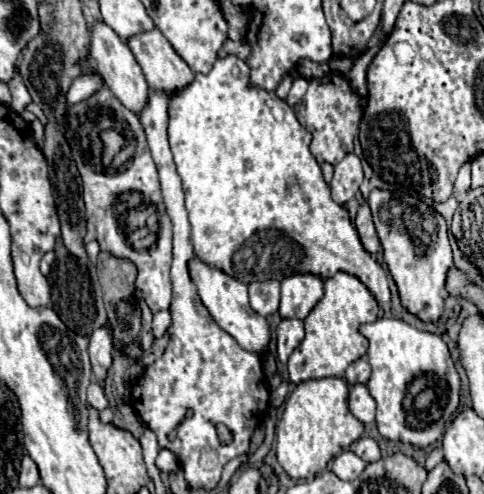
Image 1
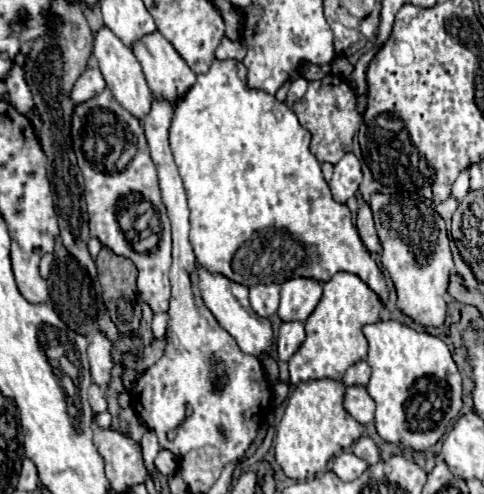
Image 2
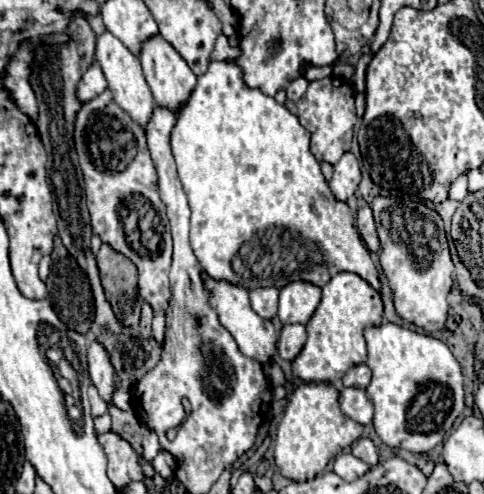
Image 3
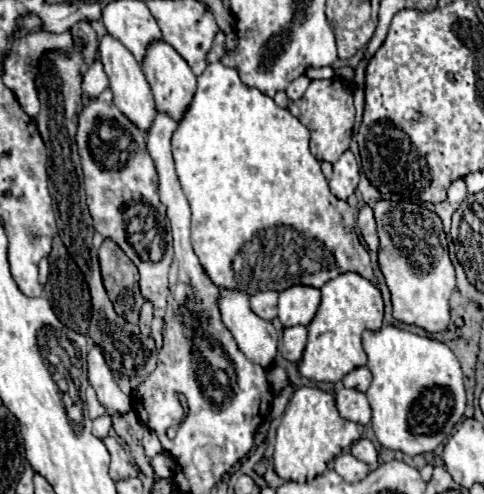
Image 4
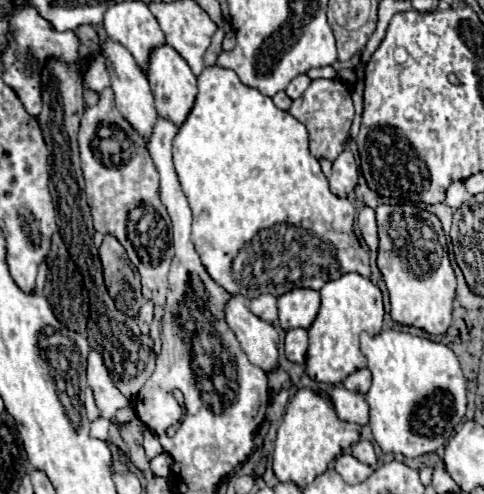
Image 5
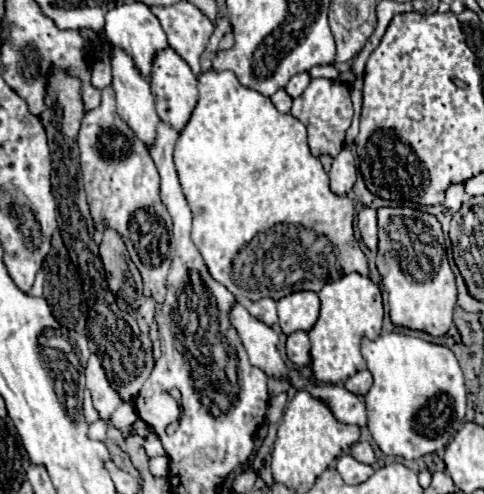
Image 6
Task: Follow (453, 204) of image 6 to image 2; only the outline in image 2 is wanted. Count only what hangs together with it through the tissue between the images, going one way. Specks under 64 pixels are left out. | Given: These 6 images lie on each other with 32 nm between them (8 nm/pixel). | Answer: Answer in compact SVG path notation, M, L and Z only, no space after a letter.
M464 170L456 182L452 184L452 196L454 198L464 198L468 194L468 170Z

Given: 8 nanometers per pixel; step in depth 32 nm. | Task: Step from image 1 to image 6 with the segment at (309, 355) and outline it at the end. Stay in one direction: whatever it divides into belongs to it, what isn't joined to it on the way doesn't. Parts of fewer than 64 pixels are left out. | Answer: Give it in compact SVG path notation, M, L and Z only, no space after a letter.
M348 274L336 282L326 284L318 292L318 298L322 306L318 322L310 330L310 342L312 342L310 368L316 380L338 384L344 382L348 376L366 370L366 360L360 354L360 344L364 336L368 336L368 340L376 340L376 336L380 336L382 316L384 316L382 296L378 286L368 276Z

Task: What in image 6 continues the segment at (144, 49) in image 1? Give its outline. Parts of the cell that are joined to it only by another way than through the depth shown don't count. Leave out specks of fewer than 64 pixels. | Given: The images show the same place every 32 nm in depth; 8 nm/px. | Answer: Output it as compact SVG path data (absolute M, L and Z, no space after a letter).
M166 48L154 58L150 84L152 84L152 94L156 98L156 112L158 112L160 120L164 120L166 124L172 124L172 128L176 128L176 132L182 132L184 124L188 124L190 114L196 108L196 100L198 100L198 88L196 88L198 80L192 74L190 66L172 48Z

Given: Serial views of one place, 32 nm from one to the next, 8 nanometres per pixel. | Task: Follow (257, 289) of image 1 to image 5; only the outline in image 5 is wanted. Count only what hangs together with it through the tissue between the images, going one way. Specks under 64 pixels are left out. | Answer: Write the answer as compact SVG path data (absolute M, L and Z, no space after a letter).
M266 294L266 296L260 296L256 300L250 300L250 312L254 316L258 316L260 320L272 324L278 314L276 314L276 298L272 294Z

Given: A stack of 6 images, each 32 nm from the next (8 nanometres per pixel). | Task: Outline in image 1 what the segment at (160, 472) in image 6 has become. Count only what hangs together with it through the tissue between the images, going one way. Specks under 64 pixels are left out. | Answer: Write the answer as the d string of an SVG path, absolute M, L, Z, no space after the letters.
M160 450L158 458L156 458L156 466L158 466L160 472L170 474L170 472L174 472L178 468L178 460L170 450Z

